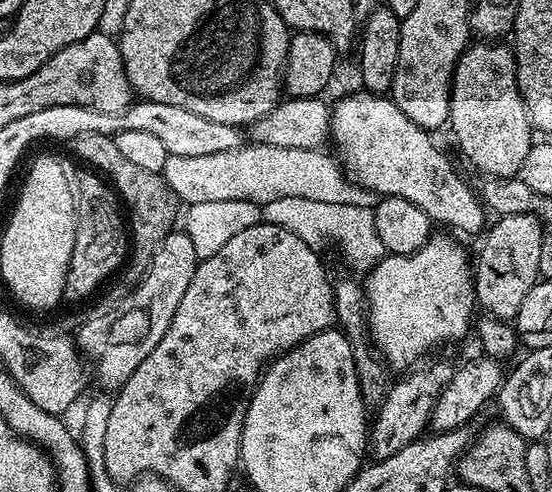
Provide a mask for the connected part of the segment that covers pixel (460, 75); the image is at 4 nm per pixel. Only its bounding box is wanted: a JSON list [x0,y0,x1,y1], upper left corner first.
[448,40,536,178]

